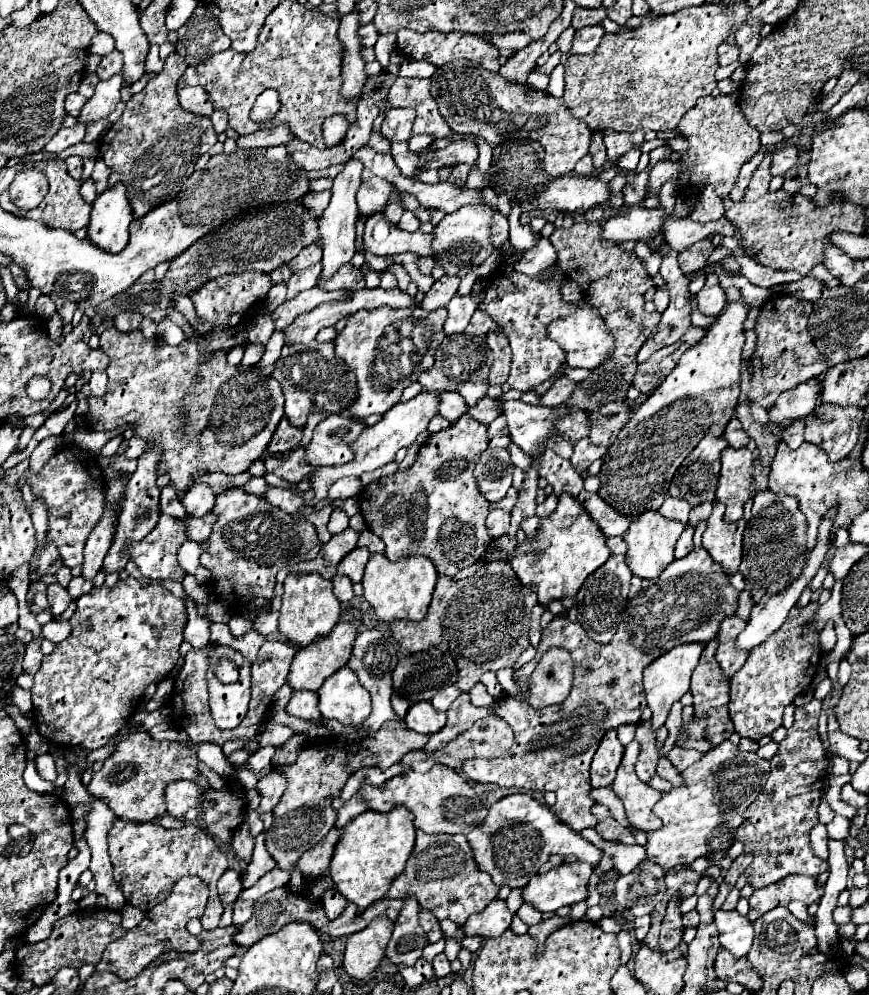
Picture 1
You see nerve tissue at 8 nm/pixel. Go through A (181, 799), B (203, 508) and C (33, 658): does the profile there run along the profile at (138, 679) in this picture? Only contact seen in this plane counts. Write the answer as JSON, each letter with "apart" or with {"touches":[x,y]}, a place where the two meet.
{"A":"apart","B":"apart","C":{"touches":[40,665]}}

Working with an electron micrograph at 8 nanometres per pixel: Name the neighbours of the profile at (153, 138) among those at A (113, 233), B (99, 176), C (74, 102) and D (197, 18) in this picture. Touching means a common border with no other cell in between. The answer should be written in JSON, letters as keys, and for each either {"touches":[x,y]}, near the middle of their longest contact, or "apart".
{"A":{"touches":[125,195]},"B":{"touches":[107,167]},"C":"apart","D":{"touches":[181,57]}}

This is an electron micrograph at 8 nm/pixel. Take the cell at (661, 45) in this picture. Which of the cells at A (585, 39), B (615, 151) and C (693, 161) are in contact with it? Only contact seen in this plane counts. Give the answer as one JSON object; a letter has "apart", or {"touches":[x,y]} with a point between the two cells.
{"A":{"touches":[589,52]},"B":{"touches":[624,131]},"C":{"touches":[690,108]}}

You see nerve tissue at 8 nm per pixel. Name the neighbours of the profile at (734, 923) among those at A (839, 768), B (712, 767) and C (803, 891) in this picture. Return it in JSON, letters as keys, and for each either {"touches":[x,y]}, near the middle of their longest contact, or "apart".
{"A":"apart","B":"apart","C":{"touches":[743,914]}}

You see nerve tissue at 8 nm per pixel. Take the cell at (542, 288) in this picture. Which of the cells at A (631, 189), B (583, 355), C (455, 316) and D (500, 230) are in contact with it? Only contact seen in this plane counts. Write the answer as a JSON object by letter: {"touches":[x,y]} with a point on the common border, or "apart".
{"A":"apart","B":{"touches":[556,341]},"C":{"touches":[475,300]},"D":"apart"}

